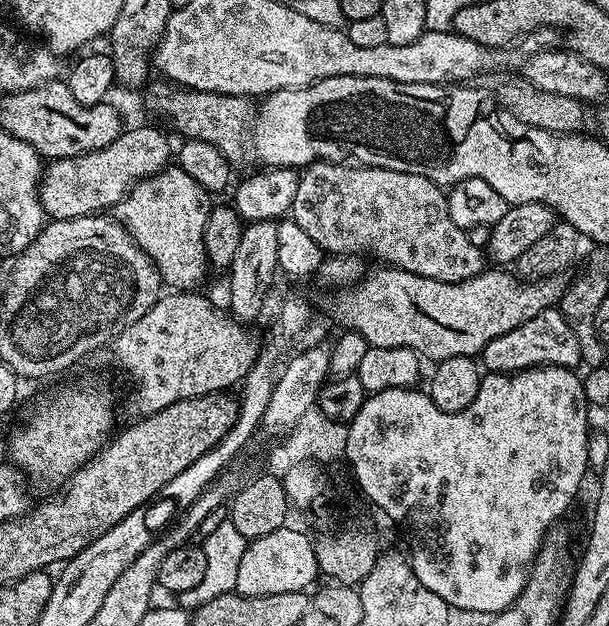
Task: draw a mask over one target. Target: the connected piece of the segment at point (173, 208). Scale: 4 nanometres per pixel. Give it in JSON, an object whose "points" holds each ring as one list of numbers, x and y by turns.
{"points":[[169,164,165,166,164,169,158,171,158,173,156,173,154,176,143,178,143,180,141,180,138,185,136,185,135,188,132,189,118,205,116,205,114,208,114,217,117,222,120,222,123,226,125,226,125,228,128,230,129,236,132,237,134,241,142,248,142,252,146,252,146,256,150,256,152,258,153,264,156,265,156,271,160,273,163,285,176,292,188,292,193,288,199,287,196,285,203,280,204,273,206,273,207,270,210,270,208,252,204,248,204,222,208,218,209,209,210,195,208,191,202,189,196,180,191,179,190,176,186,176,186,172,179,164]]}

